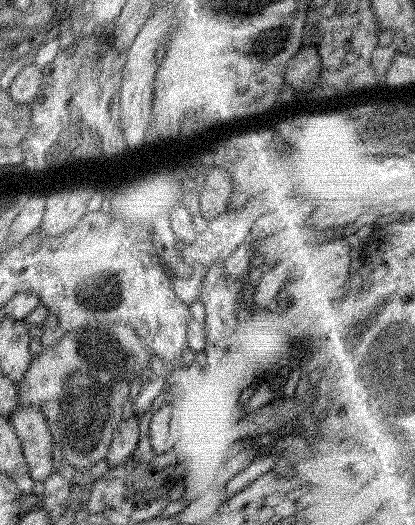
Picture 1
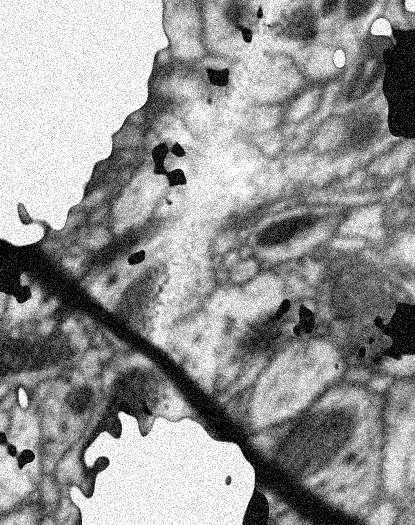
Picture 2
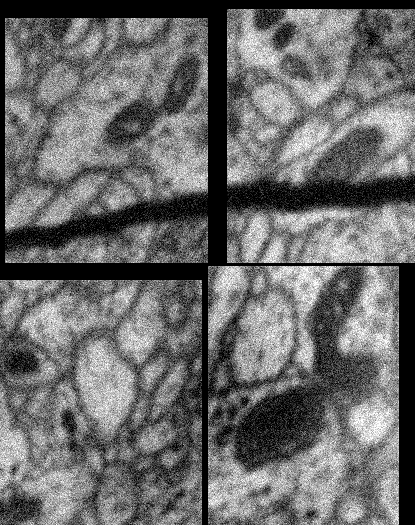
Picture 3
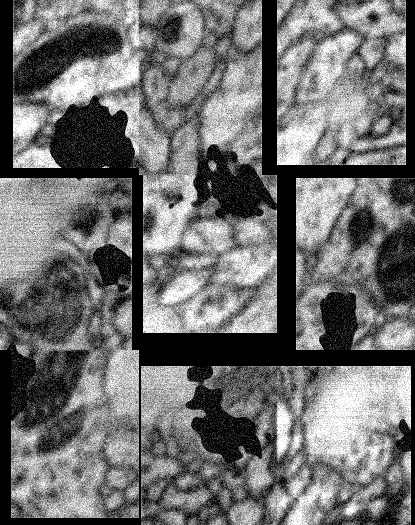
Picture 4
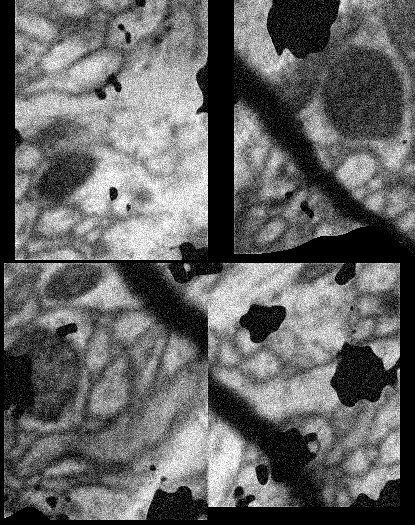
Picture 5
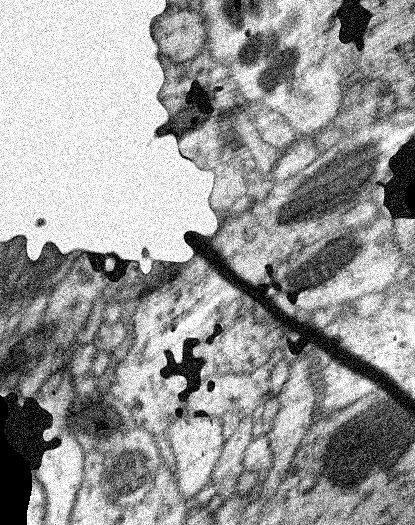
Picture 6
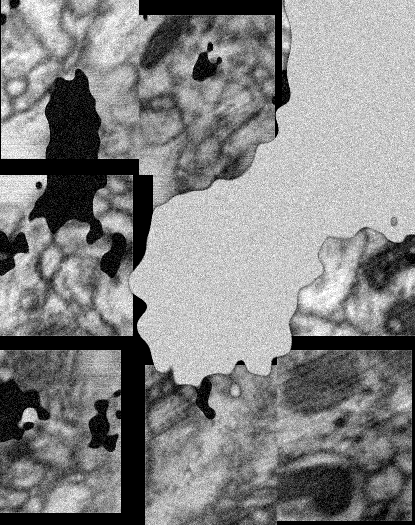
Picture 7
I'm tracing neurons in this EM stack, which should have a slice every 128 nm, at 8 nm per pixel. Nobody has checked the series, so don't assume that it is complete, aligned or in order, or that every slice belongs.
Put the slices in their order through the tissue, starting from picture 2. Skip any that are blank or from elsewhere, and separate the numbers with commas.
2, 6, 3, 7, 4, 5, 1

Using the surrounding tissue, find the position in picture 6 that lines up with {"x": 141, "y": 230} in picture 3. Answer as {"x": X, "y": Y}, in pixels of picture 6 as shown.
{"x": 208, "y": 276}

